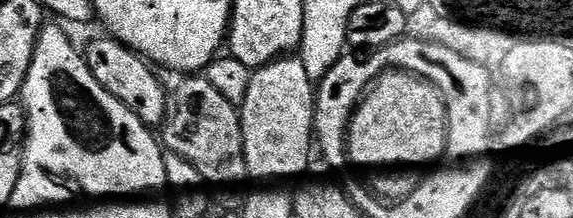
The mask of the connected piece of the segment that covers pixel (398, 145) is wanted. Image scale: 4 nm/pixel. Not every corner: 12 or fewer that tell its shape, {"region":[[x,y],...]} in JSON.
{"region":[[388,69],[347,130],[376,195],[440,162],[446,105],[414,71]]}

